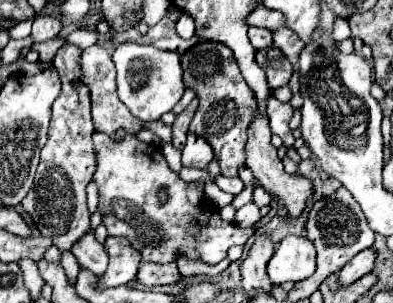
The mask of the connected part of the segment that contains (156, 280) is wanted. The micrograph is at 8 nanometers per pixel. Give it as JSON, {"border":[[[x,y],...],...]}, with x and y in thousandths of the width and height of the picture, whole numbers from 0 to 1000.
{"border":[[[359,865],[349,924],[369,944],[394,944],[394,937],[440,937],[461,911],[450,898],[445,865],[430,871],[405,871],[405,865]]]}

